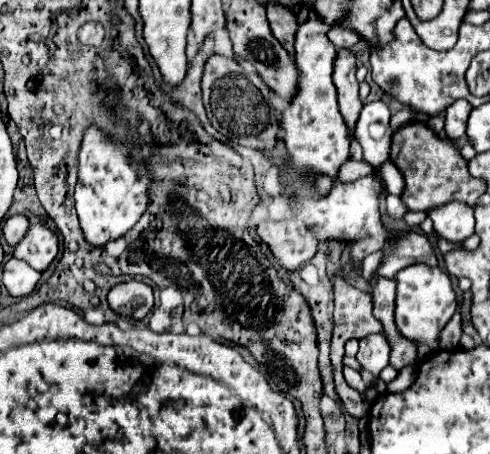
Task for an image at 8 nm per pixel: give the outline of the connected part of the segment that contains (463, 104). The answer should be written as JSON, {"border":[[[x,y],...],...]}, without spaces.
{"border":[[[460,99],[456,103],[452,103],[448,109],[446,109],[446,135],[452,139],[452,141],[458,141],[464,137],[466,133],[466,119],[472,111],[472,105],[468,105],[468,101]]]}

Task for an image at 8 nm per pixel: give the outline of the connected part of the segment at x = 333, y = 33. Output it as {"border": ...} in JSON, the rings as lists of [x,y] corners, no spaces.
{"border":[[[332,27],[328,31],[328,39],[332,41],[332,45],[336,49],[342,49],[342,47],[348,49],[348,47],[352,47],[352,45],[356,45],[360,41],[360,37],[354,31],[348,31],[344,27]]]}

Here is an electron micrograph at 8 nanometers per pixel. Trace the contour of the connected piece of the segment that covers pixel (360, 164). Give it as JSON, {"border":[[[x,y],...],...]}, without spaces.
{"border":[[[348,159],[342,167],[340,167],[340,181],[356,181],[360,177],[366,177],[366,175],[372,175],[374,167],[368,165],[368,161],[356,161],[356,159]]]}

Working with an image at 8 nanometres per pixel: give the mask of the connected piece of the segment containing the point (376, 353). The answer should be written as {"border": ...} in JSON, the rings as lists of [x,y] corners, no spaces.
{"border":[[[382,333],[378,335],[368,335],[360,339],[360,351],[356,355],[360,367],[372,375],[380,375],[380,371],[388,365],[388,341]]]}

